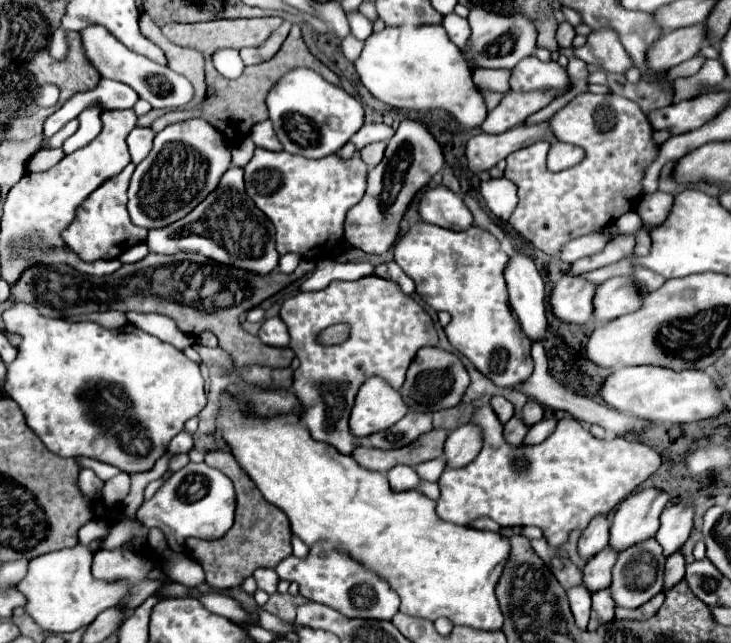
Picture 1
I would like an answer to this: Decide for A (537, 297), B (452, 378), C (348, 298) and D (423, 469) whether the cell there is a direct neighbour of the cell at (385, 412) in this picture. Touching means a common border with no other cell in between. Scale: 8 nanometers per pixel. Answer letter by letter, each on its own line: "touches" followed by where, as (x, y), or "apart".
A: apart
B: touches (403, 400)
C: touches (356, 396)
D: apart

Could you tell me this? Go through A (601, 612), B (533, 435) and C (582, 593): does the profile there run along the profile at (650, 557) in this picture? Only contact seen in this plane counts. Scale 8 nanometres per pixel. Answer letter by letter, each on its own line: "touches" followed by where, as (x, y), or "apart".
A: touches (612, 597)
B: apart
C: apart

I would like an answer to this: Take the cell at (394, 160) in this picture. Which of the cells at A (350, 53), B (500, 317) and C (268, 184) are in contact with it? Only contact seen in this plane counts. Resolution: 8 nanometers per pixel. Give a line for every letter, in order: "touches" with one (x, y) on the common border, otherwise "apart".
A: apart
B: touches (396, 240)
C: touches (354, 204)

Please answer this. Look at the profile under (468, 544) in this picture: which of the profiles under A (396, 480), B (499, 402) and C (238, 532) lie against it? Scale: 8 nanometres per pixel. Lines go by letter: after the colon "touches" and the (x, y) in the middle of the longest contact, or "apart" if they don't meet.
A: touches (396, 490)
B: apart
C: touches (259, 489)

